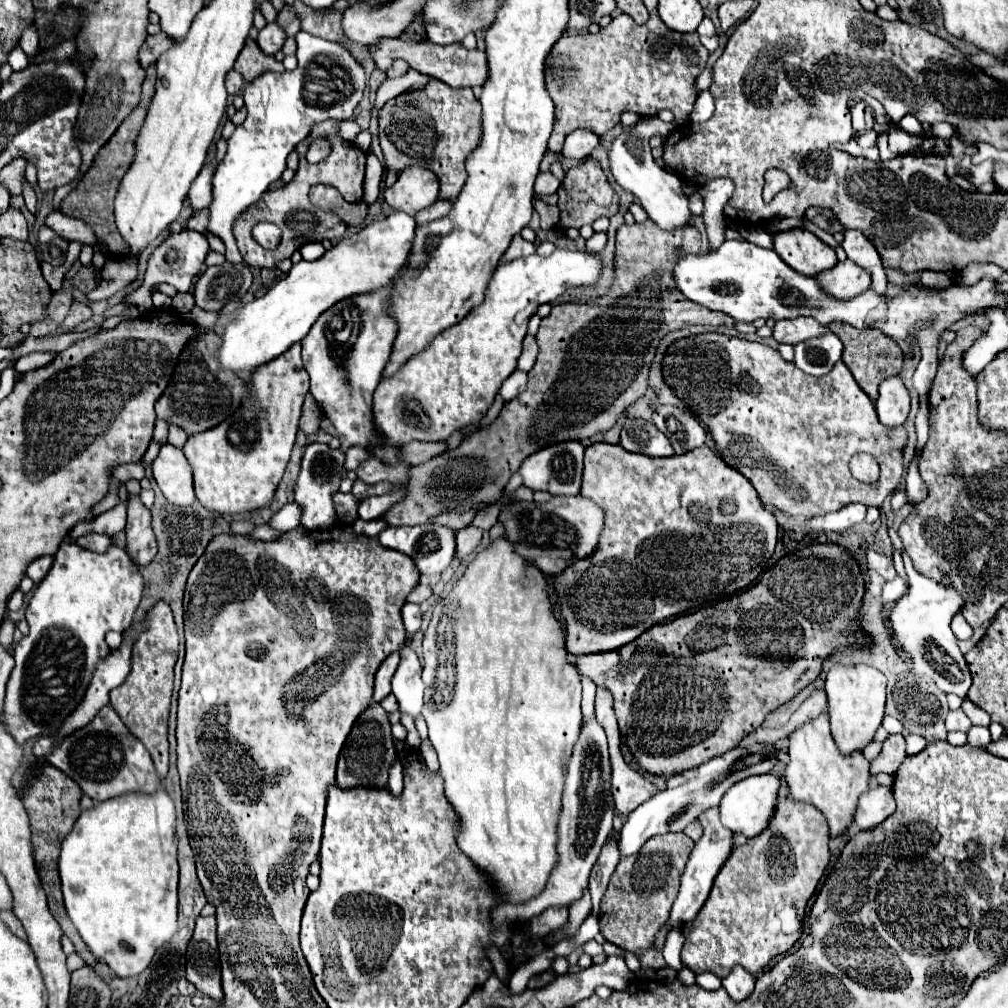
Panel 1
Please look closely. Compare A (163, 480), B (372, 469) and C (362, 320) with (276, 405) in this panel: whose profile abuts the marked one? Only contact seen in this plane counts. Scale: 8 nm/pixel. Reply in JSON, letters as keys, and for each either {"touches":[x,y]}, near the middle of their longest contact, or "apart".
{"A":{"touches":[192,474]},"B":"apart","C":{"touches":[304,366]}}

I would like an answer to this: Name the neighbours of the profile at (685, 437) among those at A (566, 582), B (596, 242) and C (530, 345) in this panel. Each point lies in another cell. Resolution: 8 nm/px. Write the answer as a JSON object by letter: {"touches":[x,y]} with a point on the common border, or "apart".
{"A":{"touches":[690,450]},"B":"apart","C":"apart"}

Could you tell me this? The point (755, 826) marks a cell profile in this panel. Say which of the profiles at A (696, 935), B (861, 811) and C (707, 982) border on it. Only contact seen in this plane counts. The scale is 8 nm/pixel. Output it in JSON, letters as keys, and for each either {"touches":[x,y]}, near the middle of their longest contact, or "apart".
{"A":{"touches":[767,823]},"B":"apart","C":"apart"}

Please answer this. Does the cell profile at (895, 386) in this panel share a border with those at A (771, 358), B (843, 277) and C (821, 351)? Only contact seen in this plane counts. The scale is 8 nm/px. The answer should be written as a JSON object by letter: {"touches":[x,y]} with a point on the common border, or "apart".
{"A":{"touches":[881,422]},"B":"apart","C":"apart"}

